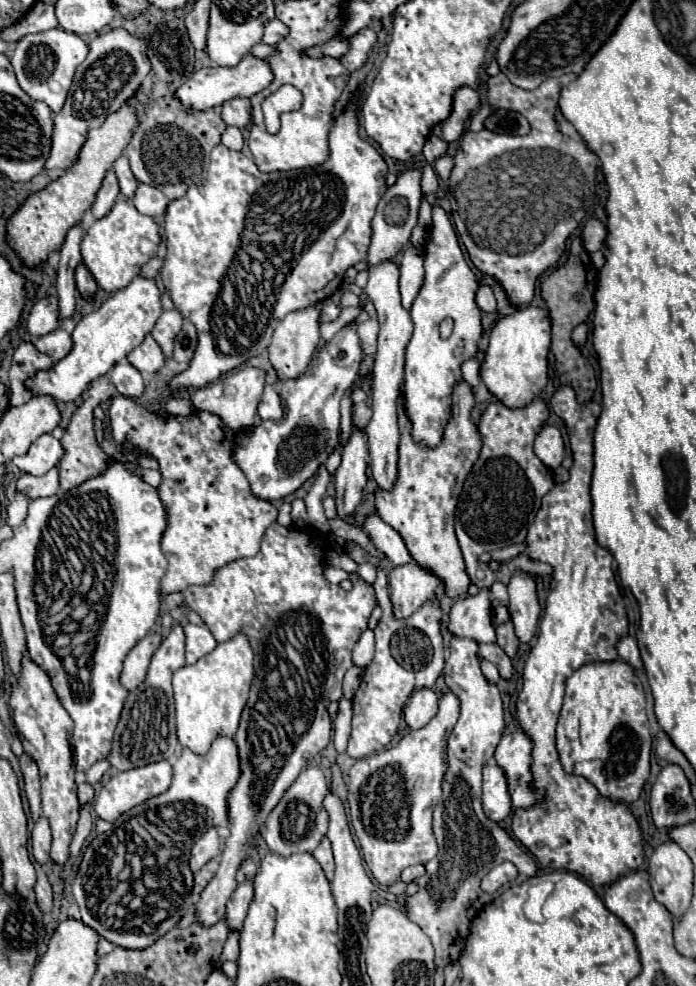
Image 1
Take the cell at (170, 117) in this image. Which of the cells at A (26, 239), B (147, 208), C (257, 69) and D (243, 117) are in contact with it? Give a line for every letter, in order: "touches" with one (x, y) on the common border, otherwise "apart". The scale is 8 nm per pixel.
A: touches (131, 136)
B: touches (157, 189)
C: touches (194, 108)
D: touches (220, 116)

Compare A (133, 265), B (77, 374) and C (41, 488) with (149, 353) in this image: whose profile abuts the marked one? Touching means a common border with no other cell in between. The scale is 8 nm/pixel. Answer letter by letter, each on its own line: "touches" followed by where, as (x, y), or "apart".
A: apart
B: touches (137, 345)
C: apart

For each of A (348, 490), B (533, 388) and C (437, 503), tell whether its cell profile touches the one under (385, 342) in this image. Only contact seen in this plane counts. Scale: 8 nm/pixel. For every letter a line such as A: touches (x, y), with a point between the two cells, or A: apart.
A: touches (368, 448)
B: apart
C: touches (398, 444)

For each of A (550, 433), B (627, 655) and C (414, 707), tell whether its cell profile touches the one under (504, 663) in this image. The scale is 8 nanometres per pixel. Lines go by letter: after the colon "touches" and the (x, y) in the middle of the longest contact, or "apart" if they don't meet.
A: apart
B: apart
C: apart

